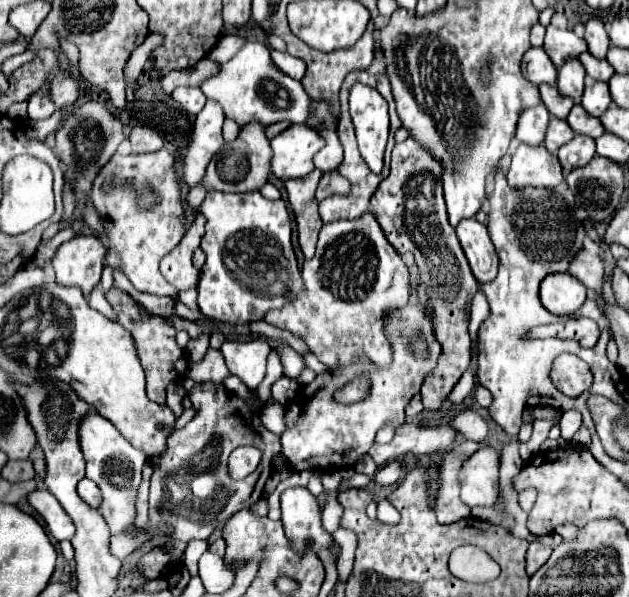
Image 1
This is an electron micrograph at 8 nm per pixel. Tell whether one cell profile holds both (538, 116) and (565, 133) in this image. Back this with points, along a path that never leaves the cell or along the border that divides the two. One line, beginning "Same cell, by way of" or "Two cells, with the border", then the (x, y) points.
Two cells, with the border (543, 144), (552, 116)

